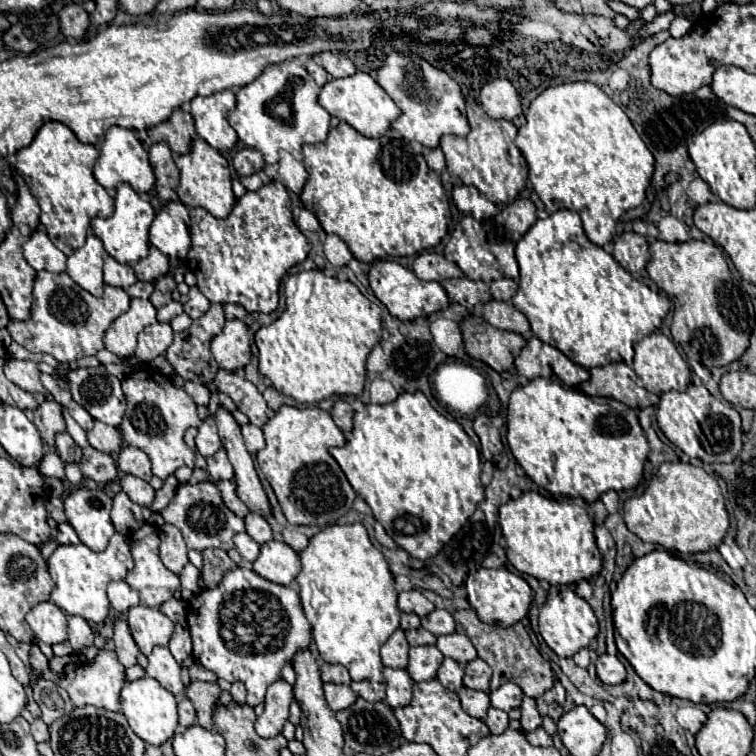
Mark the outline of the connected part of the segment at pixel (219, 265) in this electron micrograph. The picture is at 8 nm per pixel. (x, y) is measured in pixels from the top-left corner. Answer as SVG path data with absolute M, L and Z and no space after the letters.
M270 181L268 185L262 185L258 191L248 191L244 197L236 201L236 207L232 213L224 219L218 219L210 215L202 207L190 209L192 225L192 247L188 251L188 269L196 275L198 289L212 301L212 303L238 303L248 313L272 313L278 307L278 291L280 281L288 273L290 267L296 263L302 263L312 249L310 241L302 235L298 225L292 217L290 207L290 195L286 187L280 181Z

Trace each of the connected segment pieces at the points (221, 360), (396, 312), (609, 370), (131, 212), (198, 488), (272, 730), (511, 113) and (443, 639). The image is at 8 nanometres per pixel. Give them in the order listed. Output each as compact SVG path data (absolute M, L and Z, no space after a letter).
M240 319L226 321L220 335L212 339L212 355L220 369L236 371L250 361L250 335L248 327Z
M376 261L372 265L370 273L368 273L368 281L370 281L370 287L372 287L374 295L386 305L390 315L398 317L400 321L412 321L412 319L418 319L418 317L428 317L428 315L432 315L436 311L442 311L450 305L448 295L442 289L440 283L422 281L412 271L404 269L396 261Z
M608 363L604 367L590 369L590 379L582 383L580 389L592 397L594 395L612 397L632 409L658 405L660 397L636 385L630 377L636 377L636 375L634 375L634 369L628 367L626 363Z
M120 183L116 189L116 197L114 197L114 213L106 219L100 219L100 217L92 219L90 227L94 235L104 243L104 249L118 263L134 263L146 257L148 253L148 227L152 223L152 217L154 217L152 205L140 199L140 195L128 183Z
M200 481L196 485L180 485L176 489L176 495L172 497L172 501L168 503L168 507L160 513L164 517L166 523L176 525L188 545L188 549L196 549L196 551L204 551L208 547L218 547L218 549L232 549L234 541L232 537L240 531L244 531L242 519L236 517L222 501L218 487L212 481Z
M278 679L268 687L264 711L256 719L256 733L260 737L266 737L266 739L276 737L282 731L284 723L288 721L288 707L292 699L294 699L292 685L286 683L284 679Z
M494 79L480 89L478 97L484 111L494 119L512 121L514 117L522 115L520 95L508 79Z
M450 633L450 635L440 635L436 647L442 651L444 657L452 657L454 661L458 661L460 665L470 663L472 659L476 659L476 649L472 645L472 641L462 635L462 633Z

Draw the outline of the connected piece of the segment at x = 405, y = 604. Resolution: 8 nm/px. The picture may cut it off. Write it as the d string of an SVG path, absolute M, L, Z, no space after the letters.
M410 589L398 595L398 607L404 613L416 613L418 617L428 615L430 611L434 611L434 605L418 591L418 589Z

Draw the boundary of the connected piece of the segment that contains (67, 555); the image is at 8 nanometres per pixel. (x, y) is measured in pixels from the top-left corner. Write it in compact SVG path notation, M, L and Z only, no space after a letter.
M114 533L106 551L102 553L96 553L82 543L80 545L58 545L46 563L48 563L50 577L56 583L50 595L50 601L54 601L68 615L78 615L86 619L88 623L102 623L108 617L110 603L106 597L106 585L110 581L124 579L126 573L134 567L128 537L122 533Z

